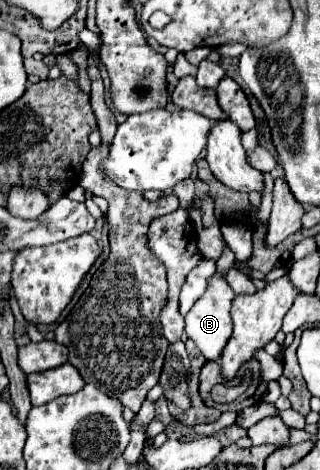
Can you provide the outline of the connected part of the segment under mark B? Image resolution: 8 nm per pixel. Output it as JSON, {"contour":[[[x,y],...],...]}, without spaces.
{"contour":[[[227,248],[223,252],[223,256],[215,264],[217,264],[217,268],[215,268],[215,274],[209,278],[207,290],[195,302],[195,306],[189,310],[189,314],[185,318],[185,332],[187,332],[187,336],[195,340],[195,344],[199,346],[199,350],[203,352],[203,356],[207,360],[217,360],[219,358],[219,350],[223,350],[227,338],[231,336],[231,314],[229,314],[229,310],[231,310],[231,302],[235,298],[231,286],[225,280],[225,272],[235,266],[235,254]]]}

